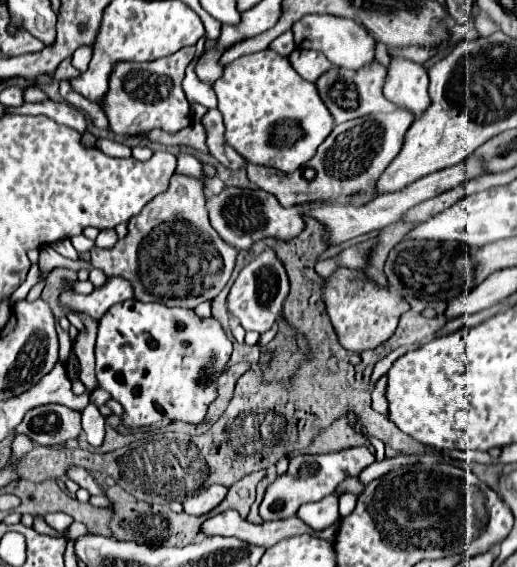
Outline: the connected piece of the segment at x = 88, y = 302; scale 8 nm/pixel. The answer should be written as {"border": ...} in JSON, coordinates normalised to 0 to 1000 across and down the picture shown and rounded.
{"border":[[[209,487],[205,497],[182,508],[174,519],[151,519],[143,511],[124,511],[112,529],[120,543],[193,564],[193,557],[201,557],[213,540],[236,529],[248,529],[248,526],[255,526],[251,497],[240,494],[236,487]]]}

